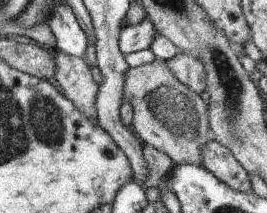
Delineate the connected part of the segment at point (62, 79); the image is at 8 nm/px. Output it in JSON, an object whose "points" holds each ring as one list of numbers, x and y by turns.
{"points":[[57,53,52,80,59,91,92,123,99,125,96,96,100,85,94,81,85,57]]}

